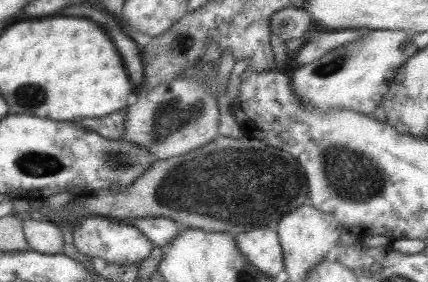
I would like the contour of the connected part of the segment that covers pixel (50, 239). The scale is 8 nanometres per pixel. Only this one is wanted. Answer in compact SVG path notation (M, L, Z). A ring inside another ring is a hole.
M23 217L22 233L32 251L39 254L62 254L63 237L57 225Z

